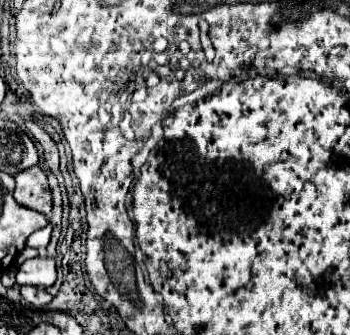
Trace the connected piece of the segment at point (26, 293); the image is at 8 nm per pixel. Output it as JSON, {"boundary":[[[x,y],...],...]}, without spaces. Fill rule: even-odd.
{"boundary":[[[21,287],[21,295],[25,301],[29,301],[37,309],[43,309],[53,299],[45,289],[37,289],[37,287]]]}

